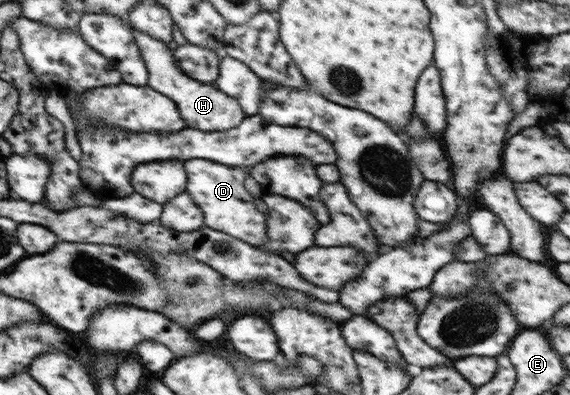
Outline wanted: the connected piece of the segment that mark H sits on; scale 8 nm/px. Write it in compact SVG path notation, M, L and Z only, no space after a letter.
M120 17L126 25L130 25L130 31L136 39L136 45L140 49L142 59L145 61L149 77L147 84L152 89L159 90L160 93L167 94L176 102L180 109L180 115L186 121L186 127L200 129L200 131L226 131L240 125L240 122L247 116L244 109L238 104L238 100L228 96L226 93L218 90L213 84L205 84L192 79L184 70L180 68L178 60L174 58L173 50L168 47L168 43L153 38L150 34L138 30L130 24L128 17Z

